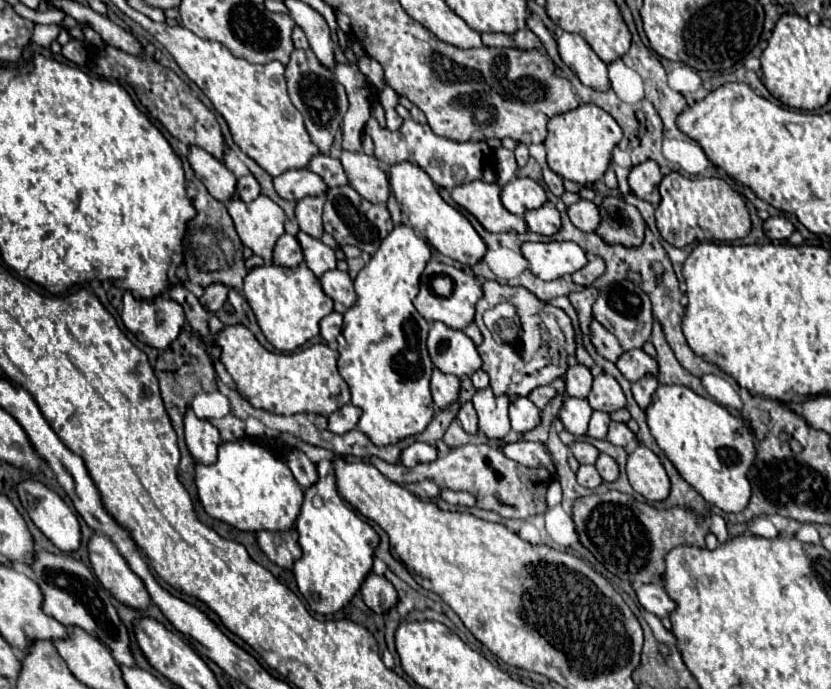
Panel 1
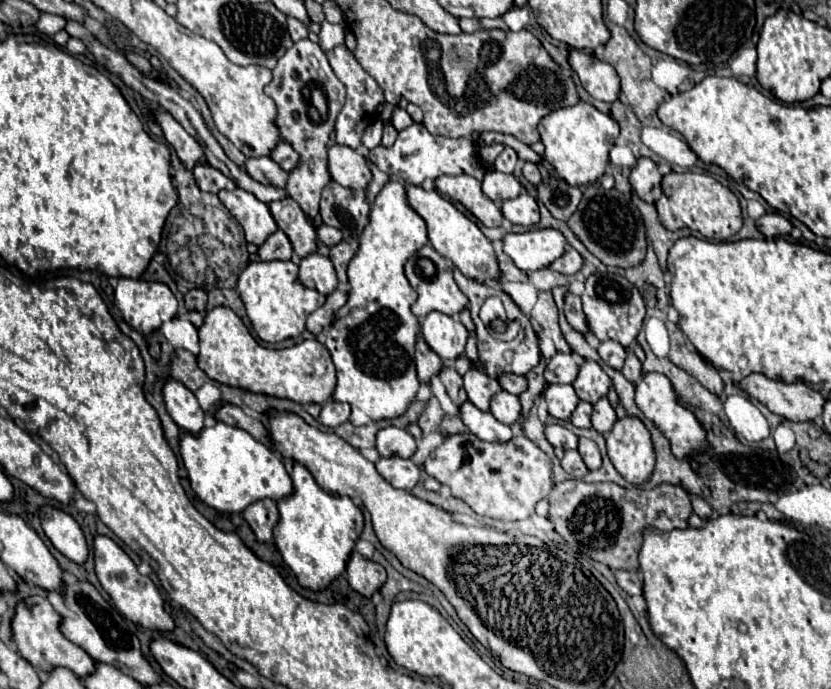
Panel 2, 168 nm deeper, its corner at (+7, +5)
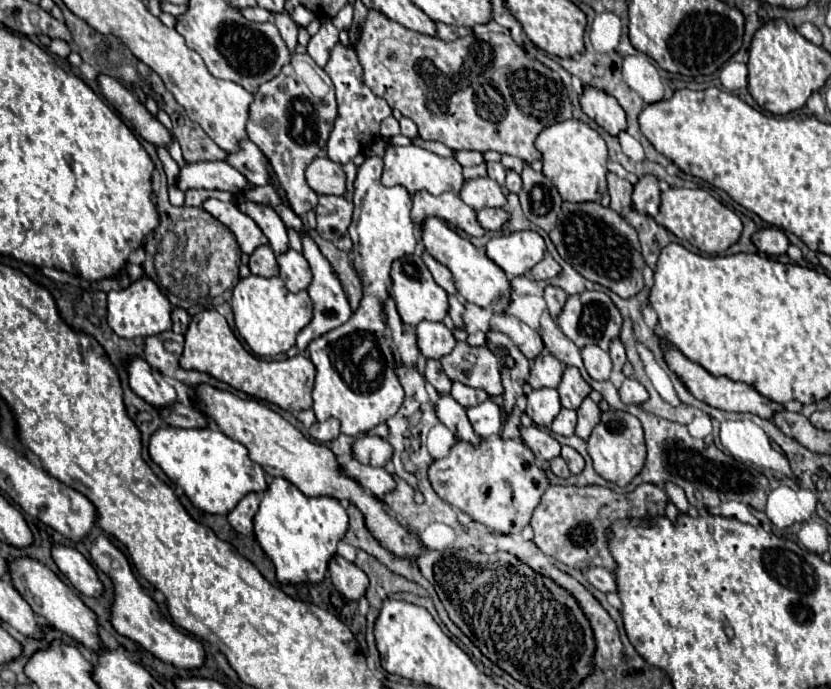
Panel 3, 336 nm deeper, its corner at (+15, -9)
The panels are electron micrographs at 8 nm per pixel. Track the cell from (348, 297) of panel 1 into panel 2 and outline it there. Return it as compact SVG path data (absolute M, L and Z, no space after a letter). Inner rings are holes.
M317 252L301 258L299 280L307 288L315 288L321 294L329 294L337 286L337 274L331 260Z

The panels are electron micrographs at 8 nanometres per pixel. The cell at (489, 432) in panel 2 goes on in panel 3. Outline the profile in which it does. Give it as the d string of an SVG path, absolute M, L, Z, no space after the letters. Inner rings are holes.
M449 394L439 396L437 416L439 416L439 420L455 434L457 440L469 442L469 444L473 444L473 446L477 446L477 444L481 442L481 436L475 434L469 418L467 418L465 408L463 408L461 404L457 404Z

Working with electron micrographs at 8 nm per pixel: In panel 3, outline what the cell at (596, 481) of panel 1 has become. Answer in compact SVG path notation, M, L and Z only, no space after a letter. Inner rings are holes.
M553 458L553 460L551 460L551 472L553 472L557 478L563 478L563 480L567 480L567 478L571 476L571 472L569 472L569 468L567 468L567 462L565 462L563 458Z

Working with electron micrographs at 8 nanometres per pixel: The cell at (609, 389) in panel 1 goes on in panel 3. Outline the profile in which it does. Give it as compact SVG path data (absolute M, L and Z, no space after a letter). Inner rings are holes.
M571 366L571 368L565 370L561 386L557 388L557 392L559 392L561 404L565 408L577 410L583 404L583 400L591 394L591 386L583 380L583 376L579 374L579 370Z

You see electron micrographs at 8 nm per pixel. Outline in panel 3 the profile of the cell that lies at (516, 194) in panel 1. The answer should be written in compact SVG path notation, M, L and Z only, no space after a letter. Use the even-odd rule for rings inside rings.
M475 178L467 180L459 192L461 200L469 204L473 210L481 210L487 206L505 206L507 198L501 192L501 186L491 178Z

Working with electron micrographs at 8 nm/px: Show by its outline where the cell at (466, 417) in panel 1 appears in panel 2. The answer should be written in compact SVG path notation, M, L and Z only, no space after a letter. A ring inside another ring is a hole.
M443 366L441 372L439 372L439 378L441 378L443 386L447 388L447 394L451 396L451 400L455 402L455 406L461 406L467 400L467 394L465 394L463 380L457 374L457 370L455 368L449 368L449 366Z

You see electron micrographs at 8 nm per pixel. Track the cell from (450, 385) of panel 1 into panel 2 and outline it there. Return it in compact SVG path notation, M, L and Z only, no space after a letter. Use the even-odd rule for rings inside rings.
M417 334L417 344L415 344L415 364L417 364L417 376L421 382L429 382L433 374L437 374L443 366L443 360L425 344L423 336Z

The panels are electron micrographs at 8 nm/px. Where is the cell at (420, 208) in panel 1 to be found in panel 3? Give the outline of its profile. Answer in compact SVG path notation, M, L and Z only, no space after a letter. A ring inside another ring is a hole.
M425 218L421 224L421 240L425 244L425 250L443 266L447 266L453 274L457 292L465 298L465 302L489 308L493 312L503 312L509 304L509 282L505 278L505 272L489 260L481 250L477 250L469 240L461 238L455 230L451 230L443 220L439 218Z

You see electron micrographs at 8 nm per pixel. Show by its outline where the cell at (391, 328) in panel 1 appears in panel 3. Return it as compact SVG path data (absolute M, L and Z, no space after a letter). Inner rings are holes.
M379 156L367 158L357 172L355 180L355 212L349 226L353 240L355 272L363 286L363 298L351 318L339 328L315 338L309 344L309 358L317 368L313 388L313 412L319 422L329 416L341 422L341 432L347 436L365 434L381 422L387 422L405 400L403 386L395 374L393 350L387 340L385 302L391 298L391 264L415 252L417 236L411 218L411 196L403 186L387 188L381 184L383 160Z

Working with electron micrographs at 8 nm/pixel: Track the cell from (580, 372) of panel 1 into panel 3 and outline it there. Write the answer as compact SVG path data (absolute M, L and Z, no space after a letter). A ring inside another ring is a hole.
M541 354L535 358L535 366L531 368L529 384L537 388L557 388L561 384L561 374L563 374L563 364L551 356L551 354Z

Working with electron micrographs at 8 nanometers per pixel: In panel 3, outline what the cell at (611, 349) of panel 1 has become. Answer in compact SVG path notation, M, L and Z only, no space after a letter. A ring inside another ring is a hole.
M547 286L543 298L547 302L551 318L557 320L559 314L561 314L561 310L563 310L563 306L565 306L565 302L567 302L567 294L561 288L557 288L557 286Z

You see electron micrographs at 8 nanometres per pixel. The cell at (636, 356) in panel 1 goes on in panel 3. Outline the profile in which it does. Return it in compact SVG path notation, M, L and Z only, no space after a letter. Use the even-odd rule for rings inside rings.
M585 346L585 350L581 350L585 368L589 372L589 376L593 380L609 380L611 374L611 358L607 352L603 352L599 346Z

